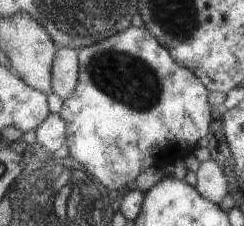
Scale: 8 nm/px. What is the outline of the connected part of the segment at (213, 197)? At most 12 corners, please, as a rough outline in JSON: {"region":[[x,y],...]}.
{"region":[[213,159],[196,170],[195,187],[220,204],[228,192],[227,174]]}

